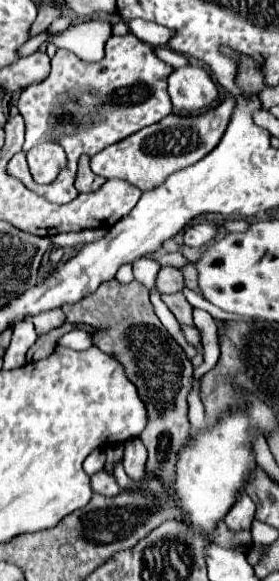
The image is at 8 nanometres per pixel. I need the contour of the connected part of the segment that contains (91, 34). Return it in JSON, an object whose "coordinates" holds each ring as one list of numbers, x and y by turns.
{"coordinates":[[83,20,77,24,71,24,63,32,41,32,25,42,25,48,21,48,21,56,33,54,41,44,51,42,57,48,71,50,75,56,97,62,103,58,103,46,107,38,111,36,111,24,107,20]]}

